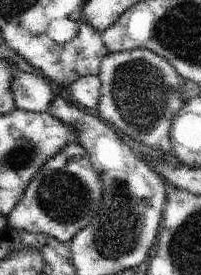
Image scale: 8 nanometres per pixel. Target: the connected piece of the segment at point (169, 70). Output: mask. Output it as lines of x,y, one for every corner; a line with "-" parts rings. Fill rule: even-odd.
142,48
136,50
122,51
119,53
108,53
102,64
100,64
100,74
97,76
101,80
101,95
97,109
99,118
106,121
114,128
121,130
123,136
129,137
134,142
143,142
151,150
158,150
162,153
172,152
170,129
174,116
178,110
184,106
182,98
182,87
185,77
180,76
174,66
159,54

